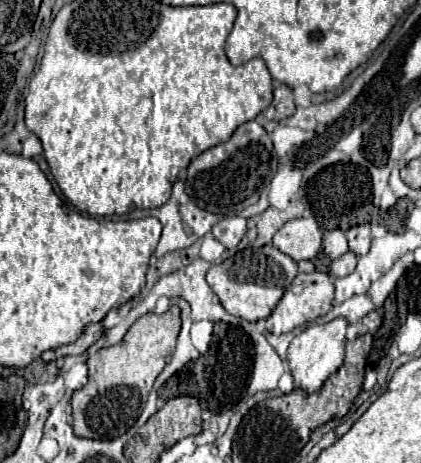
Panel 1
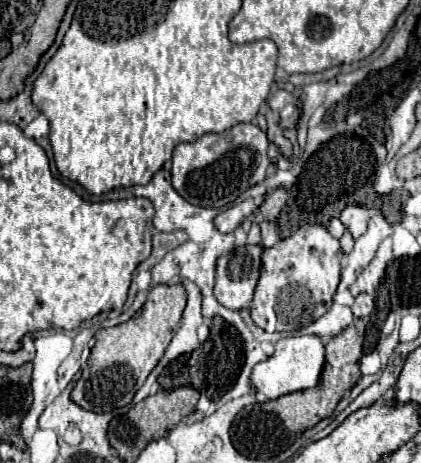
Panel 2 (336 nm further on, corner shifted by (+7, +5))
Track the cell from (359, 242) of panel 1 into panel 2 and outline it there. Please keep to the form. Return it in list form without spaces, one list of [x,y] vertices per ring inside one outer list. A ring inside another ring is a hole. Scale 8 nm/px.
[[[346,206],[340,212],[340,222],[352,234],[354,240],[366,232],[368,220],[370,220],[370,212],[366,208],[362,208],[362,206]]]

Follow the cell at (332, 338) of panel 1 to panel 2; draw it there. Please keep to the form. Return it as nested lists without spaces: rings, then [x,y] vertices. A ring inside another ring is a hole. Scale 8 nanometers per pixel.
[[[304,334],[304,336],[286,336],[276,342],[276,352],[266,360],[254,366],[252,370],[252,388],[258,392],[264,392],[270,400],[298,392],[298,390],[308,390],[314,388],[320,380],[320,372],[324,368],[324,342],[316,334]]]

